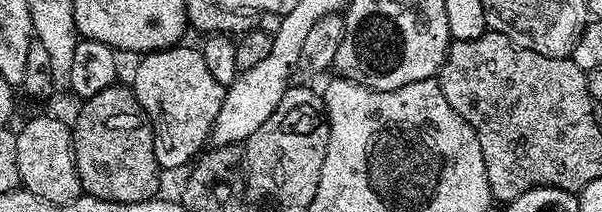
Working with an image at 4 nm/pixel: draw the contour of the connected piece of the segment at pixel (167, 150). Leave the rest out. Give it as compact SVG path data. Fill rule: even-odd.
M187 45L142 55L135 66L135 98L151 127L157 164L163 172L186 167L204 149L203 141L206 143L211 137L225 91L209 73L202 49Z

